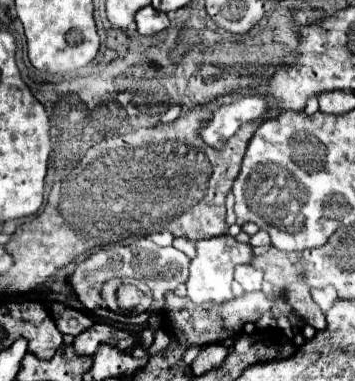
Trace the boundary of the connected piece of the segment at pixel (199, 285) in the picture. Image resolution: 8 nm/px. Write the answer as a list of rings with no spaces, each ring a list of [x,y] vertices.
[[[217,235],[211,239],[197,241],[197,255],[191,259],[191,271],[187,279],[187,297],[193,303],[225,303],[233,299],[231,283],[233,283],[233,271],[237,265],[249,265],[253,259],[253,247],[249,243],[239,243],[231,235]]]

